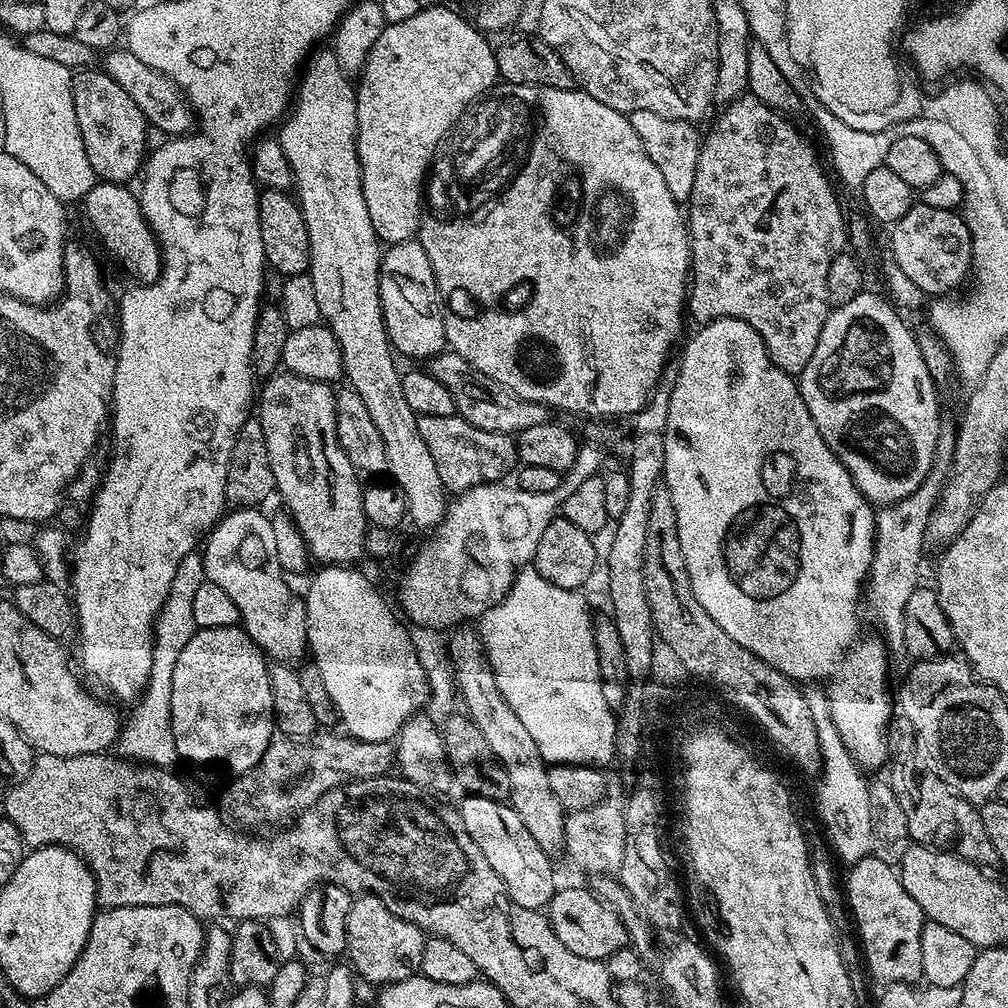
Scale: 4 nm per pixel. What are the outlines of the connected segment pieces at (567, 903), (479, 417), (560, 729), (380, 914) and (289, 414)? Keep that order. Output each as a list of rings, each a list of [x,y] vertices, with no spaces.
[[[557,887],[552,901],[548,903],[546,915],[552,924],[554,934],[558,934],[562,946],[574,950],[574,954],[578,954],[578,958],[607,961],[608,956],[614,954],[614,950],[629,947],[628,931],[622,918],[611,906],[602,903],[591,887]]]
[[[445,350],[438,356],[433,356],[430,361],[430,371],[446,390],[450,390],[450,396],[454,398],[456,415],[478,426],[478,430],[490,430],[498,434],[506,434],[515,437],[522,430],[530,430],[530,426],[549,423],[550,409],[547,404],[530,402],[526,398],[518,398],[510,390],[506,390],[494,378],[482,374],[482,370],[474,370],[466,358],[458,353]]]
[[[534,566],[522,567],[516,573],[516,579],[505,597],[502,598],[492,609],[486,610],[478,620],[478,635],[480,642],[484,646],[484,656],[488,660],[489,666],[494,674],[494,682],[498,682],[498,690],[502,698],[518,714],[522,721],[522,726],[526,726],[526,731],[530,733],[530,738],[534,738],[534,746],[538,746],[540,757],[549,765],[557,764],[590,764],[593,766],[605,766],[614,760],[616,751],[615,732],[617,727],[617,713],[610,706],[606,706],[606,698],[602,698],[602,682],[600,681],[600,671],[598,670],[598,650],[596,649],[596,629],[594,627],[594,616],[588,613],[588,604],[580,597],[579,591],[562,586],[554,586],[554,582],[546,582],[538,574]]]
[[[360,894],[353,899],[350,914],[346,918],[346,942],[348,943],[346,956],[355,975],[361,981],[369,980],[370,983],[376,984],[375,986],[383,986],[397,984],[417,975],[420,972],[425,939],[426,934],[421,928],[398,918],[398,914],[394,914],[390,910],[390,906],[386,906],[386,902],[382,902],[378,897]]]
[[[284,370],[279,374],[271,377],[267,381],[268,384],[264,389],[258,392],[258,408],[260,404],[260,413],[258,419],[262,426],[262,434],[266,434],[266,450],[270,454],[270,470],[274,470],[274,478],[276,479],[276,492],[278,496],[284,499],[287,515],[291,517],[296,528],[300,531],[301,537],[308,549],[309,557],[313,561],[321,560],[319,563],[324,566],[352,566],[357,562],[355,560],[365,559],[364,539],[369,530],[369,522],[364,513],[362,506],[362,498],[364,497],[364,488],[360,484],[361,477],[358,475],[355,466],[350,462],[350,458],[346,458],[346,450],[342,450],[342,446],[338,442],[338,430],[336,429],[336,392],[331,383],[322,380],[307,380],[301,376],[294,376],[291,372]]]

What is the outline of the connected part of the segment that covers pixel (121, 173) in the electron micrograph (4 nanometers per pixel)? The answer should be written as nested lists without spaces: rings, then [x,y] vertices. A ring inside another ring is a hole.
[[[80,70],[72,77],[74,114],[78,118],[78,130],[82,134],[86,158],[90,158],[90,166],[101,181],[127,185],[128,179],[135,172],[137,175],[146,163],[150,125],[142,110],[138,110],[134,98],[130,98],[114,78],[104,70],[92,71]]]

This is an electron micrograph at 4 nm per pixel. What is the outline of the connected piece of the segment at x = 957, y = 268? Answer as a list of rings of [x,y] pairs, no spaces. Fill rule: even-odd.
[[[922,202],[913,203],[912,209],[899,222],[891,225],[891,259],[911,282],[920,286],[929,297],[940,298],[964,279],[969,279],[972,268],[972,235],[963,215],[956,210],[938,210]]]

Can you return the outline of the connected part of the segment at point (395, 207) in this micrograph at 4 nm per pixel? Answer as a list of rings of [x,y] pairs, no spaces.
[[[421,7],[414,18],[406,18],[406,22],[385,24],[382,34],[378,34],[378,42],[370,50],[364,63],[363,72],[358,76],[356,88],[356,153],[360,159],[360,173],[362,174],[362,194],[366,198],[366,210],[370,210],[370,222],[374,222],[376,235],[385,245],[401,244],[403,240],[413,239],[420,231],[420,217],[422,215],[422,193],[426,188],[426,177],[430,172],[430,165],[445,136],[451,132],[461,114],[468,109],[468,105],[481,96],[493,91],[497,87],[500,71],[496,65],[496,53],[493,45],[488,45],[489,37],[476,27],[471,19],[463,20],[452,8]]]

